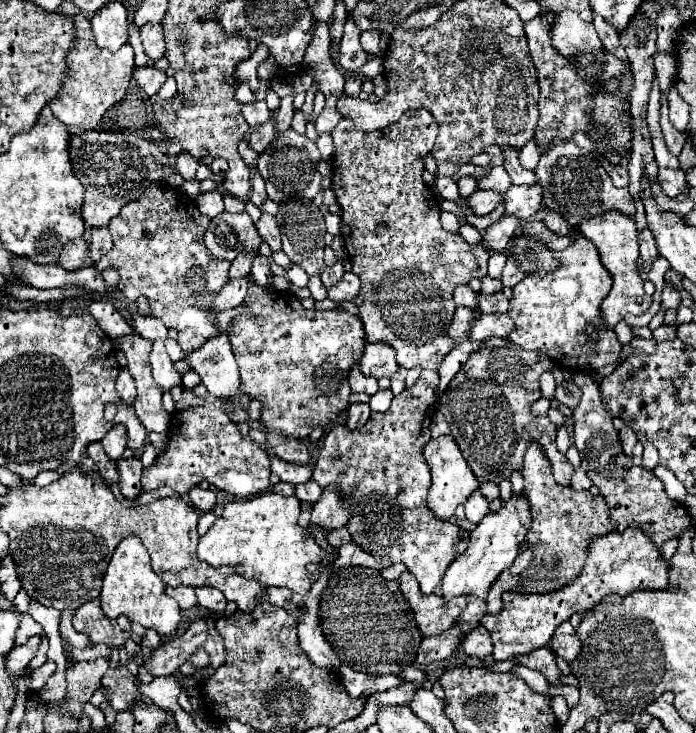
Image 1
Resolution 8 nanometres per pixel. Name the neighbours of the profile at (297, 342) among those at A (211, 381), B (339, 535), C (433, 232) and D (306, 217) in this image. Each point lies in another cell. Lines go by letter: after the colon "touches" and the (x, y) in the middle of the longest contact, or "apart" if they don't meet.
A: touches (235, 357)
B: apart
C: touches (363, 327)
D: apart

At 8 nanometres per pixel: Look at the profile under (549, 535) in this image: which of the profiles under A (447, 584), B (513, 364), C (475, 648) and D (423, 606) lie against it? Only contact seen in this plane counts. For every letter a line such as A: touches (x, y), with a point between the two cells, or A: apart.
A: touches (495, 580)
B: touches (546, 458)
C: touches (470, 633)
D: touches (460, 611)

